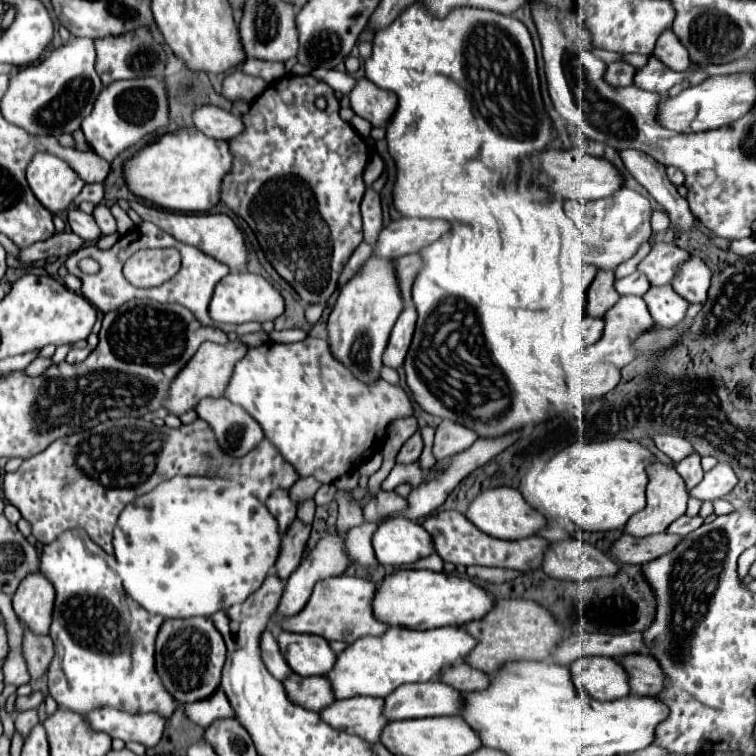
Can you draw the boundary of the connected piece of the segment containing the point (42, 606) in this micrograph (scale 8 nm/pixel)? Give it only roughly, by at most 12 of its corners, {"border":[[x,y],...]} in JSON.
{"border":[[31,574],[13,596],[17,618],[47,636],[53,586]]}

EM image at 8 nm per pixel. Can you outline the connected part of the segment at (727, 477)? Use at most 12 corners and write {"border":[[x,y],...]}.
{"border":[[719,462],[689,494],[717,500],[729,494],[737,476]]}

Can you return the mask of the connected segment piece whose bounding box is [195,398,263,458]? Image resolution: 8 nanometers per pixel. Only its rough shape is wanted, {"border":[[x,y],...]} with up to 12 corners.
{"border":[[225,398],[201,400],[195,412],[231,458],[263,440],[249,414]]}

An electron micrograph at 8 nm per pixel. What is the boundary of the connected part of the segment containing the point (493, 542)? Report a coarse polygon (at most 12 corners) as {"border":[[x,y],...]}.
{"border":[[461,512],[429,516],[443,562],[517,572],[543,562],[547,540],[499,540]]}

